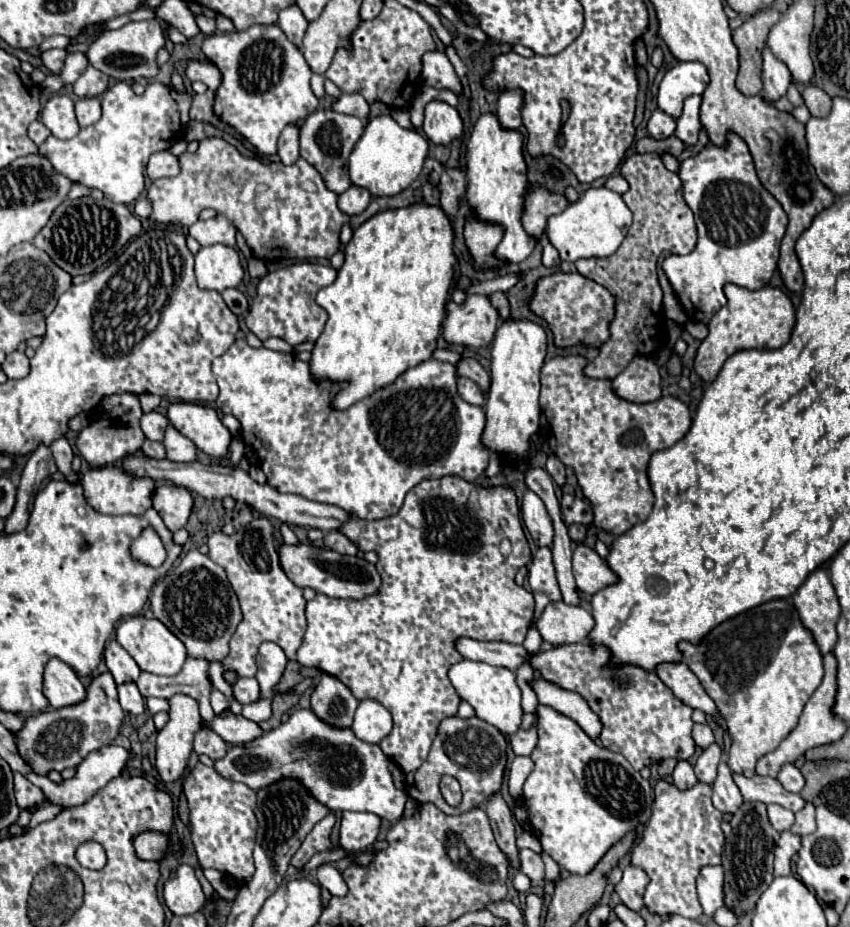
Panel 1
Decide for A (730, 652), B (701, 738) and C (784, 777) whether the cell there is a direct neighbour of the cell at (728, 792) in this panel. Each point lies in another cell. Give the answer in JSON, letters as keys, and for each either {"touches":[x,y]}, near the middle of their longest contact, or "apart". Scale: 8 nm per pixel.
{"A":{"touches":[727,765]},"B":"apart","C":"apart"}

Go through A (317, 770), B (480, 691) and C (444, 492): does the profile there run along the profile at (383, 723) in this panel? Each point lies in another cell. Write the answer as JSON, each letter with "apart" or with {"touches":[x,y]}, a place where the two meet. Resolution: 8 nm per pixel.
{"A":{"touches":[362,739]},"B":"apart","C":{"touches":[386,709]}}

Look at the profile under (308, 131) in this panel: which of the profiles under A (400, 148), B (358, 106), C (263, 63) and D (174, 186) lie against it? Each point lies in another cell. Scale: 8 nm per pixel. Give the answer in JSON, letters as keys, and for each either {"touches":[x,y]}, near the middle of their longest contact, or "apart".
{"A":{"touches":[351,151]},"B":{"touches":[348,114]},"C":{"touches":[307,115]},"D":{"touches":[320,175]}}

